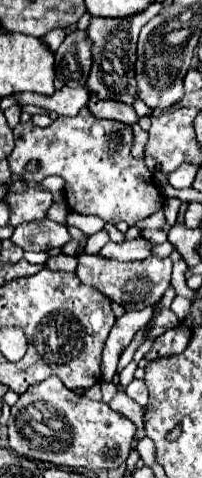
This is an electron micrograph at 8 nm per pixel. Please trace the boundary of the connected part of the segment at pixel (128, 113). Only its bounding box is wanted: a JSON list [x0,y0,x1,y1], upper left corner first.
[88,93,138,125]

